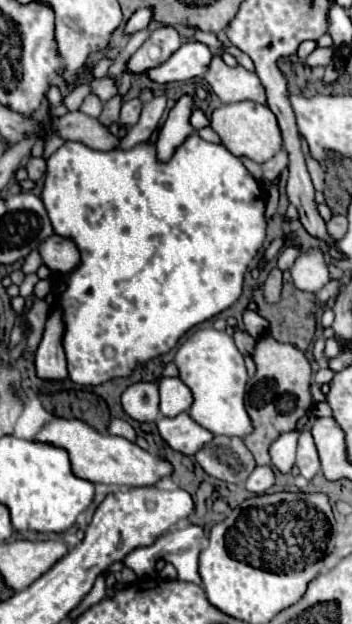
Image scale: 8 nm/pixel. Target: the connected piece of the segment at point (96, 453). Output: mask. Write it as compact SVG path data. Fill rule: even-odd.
M54 417L40 429L40 433L32 437L32 441L50 443L54 447L64 449L70 455L74 475L94 485L104 483L104 485L118 485L118 487L148 487L154 485L160 477L172 473L172 465L168 461L150 455L148 451L140 449L136 443L130 443L124 437L102 435L94 427L78 419Z

